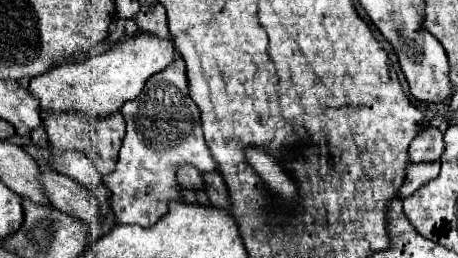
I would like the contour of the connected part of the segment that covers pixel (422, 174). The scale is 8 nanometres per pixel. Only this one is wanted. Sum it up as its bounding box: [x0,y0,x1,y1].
[402,162,440,198]

